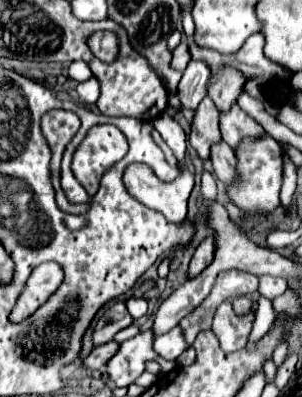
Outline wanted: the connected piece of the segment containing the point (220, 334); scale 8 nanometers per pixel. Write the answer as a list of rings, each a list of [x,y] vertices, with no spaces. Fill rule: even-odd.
[[[225,301],[217,307],[211,329],[217,335],[221,349],[225,353],[235,353],[235,351],[245,349],[251,329],[253,329],[253,323],[255,323],[255,311],[237,315],[233,311],[233,305],[229,301]]]

